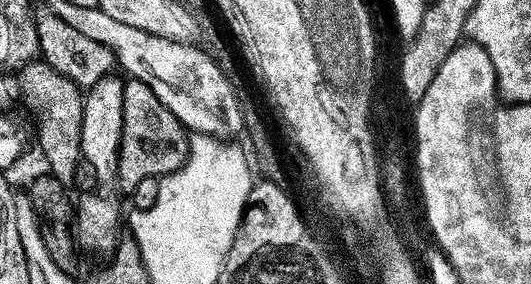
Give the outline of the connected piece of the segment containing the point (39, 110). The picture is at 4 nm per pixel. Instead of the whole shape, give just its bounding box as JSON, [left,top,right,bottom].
[19,58,84,186]

